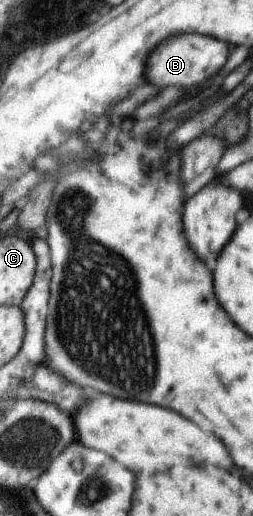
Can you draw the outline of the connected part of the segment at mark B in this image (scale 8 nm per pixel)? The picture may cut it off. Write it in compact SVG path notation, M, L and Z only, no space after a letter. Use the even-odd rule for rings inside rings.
M183 34L183 38L171 38L151 54L151 66L147 66L147 80L157 88L167 86L193 86L205 78L221 72L229 60L229 44L203 34Z

